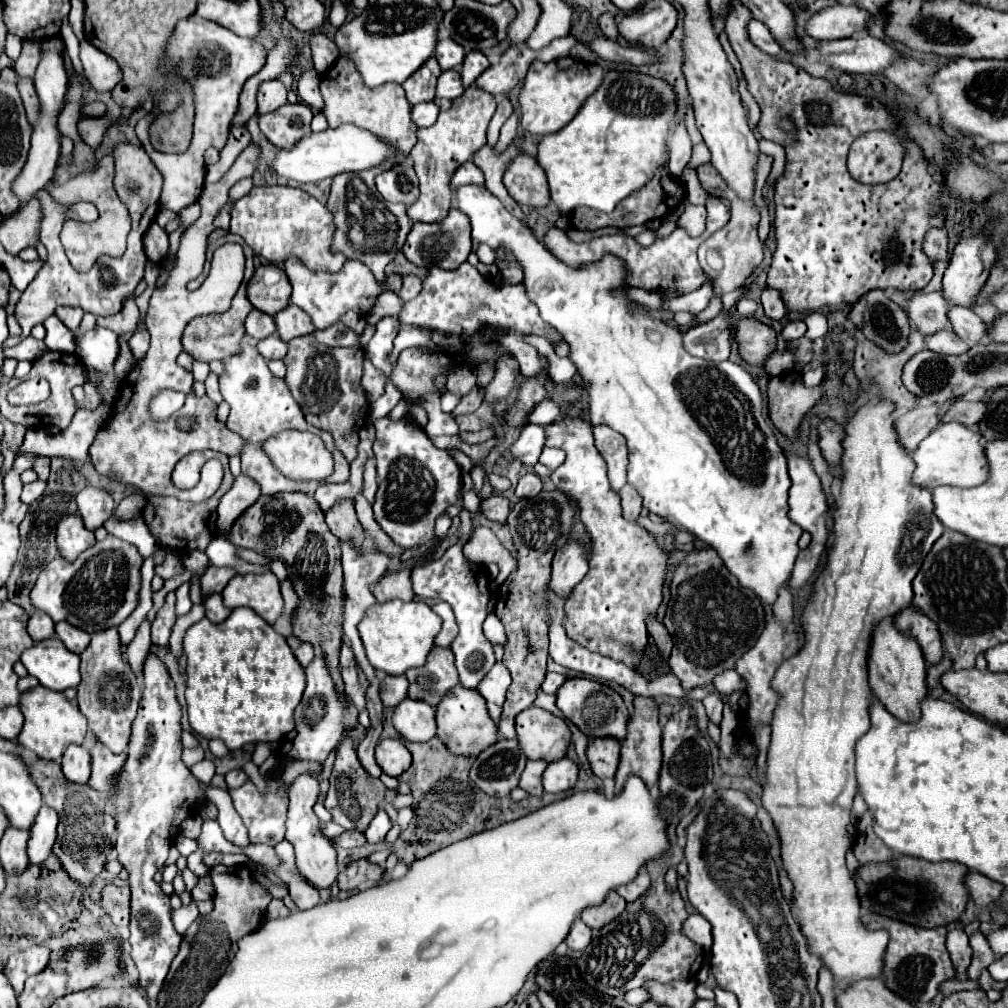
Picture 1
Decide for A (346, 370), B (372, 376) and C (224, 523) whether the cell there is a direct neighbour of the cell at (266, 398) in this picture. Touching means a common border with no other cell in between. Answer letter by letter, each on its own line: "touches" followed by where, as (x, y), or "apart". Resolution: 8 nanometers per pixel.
A: touches (312, 424)
B: apart
C: touches (253, 480)

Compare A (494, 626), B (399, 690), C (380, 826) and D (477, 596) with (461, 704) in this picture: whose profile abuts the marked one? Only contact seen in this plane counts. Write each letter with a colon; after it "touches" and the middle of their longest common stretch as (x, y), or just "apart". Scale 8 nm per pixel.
A: apart
B: apart
C: apart
D: touches (467, 687)

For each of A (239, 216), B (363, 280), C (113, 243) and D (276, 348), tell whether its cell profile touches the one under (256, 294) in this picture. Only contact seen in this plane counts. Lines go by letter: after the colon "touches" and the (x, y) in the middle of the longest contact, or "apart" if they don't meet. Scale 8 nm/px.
A: touches (272, 263)
B: touches (290, 285)
C: apart
D: apart

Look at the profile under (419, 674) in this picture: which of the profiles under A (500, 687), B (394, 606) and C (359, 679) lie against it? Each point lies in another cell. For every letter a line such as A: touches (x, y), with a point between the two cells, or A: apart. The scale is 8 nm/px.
A: apart
B: touches (420, 664)
C: apart

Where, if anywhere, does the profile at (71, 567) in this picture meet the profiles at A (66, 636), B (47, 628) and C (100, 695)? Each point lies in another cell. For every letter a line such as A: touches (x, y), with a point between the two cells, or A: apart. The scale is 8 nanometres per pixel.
A: touches (74, 626)
B: touches (47, 614)
C: touches (103, 630)

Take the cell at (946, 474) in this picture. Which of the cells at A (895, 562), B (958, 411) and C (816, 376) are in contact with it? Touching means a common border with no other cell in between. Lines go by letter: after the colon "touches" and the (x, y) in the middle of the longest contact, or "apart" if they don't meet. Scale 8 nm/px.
A: touches (912, 472)
B: touches (961, 424)
C: apart

